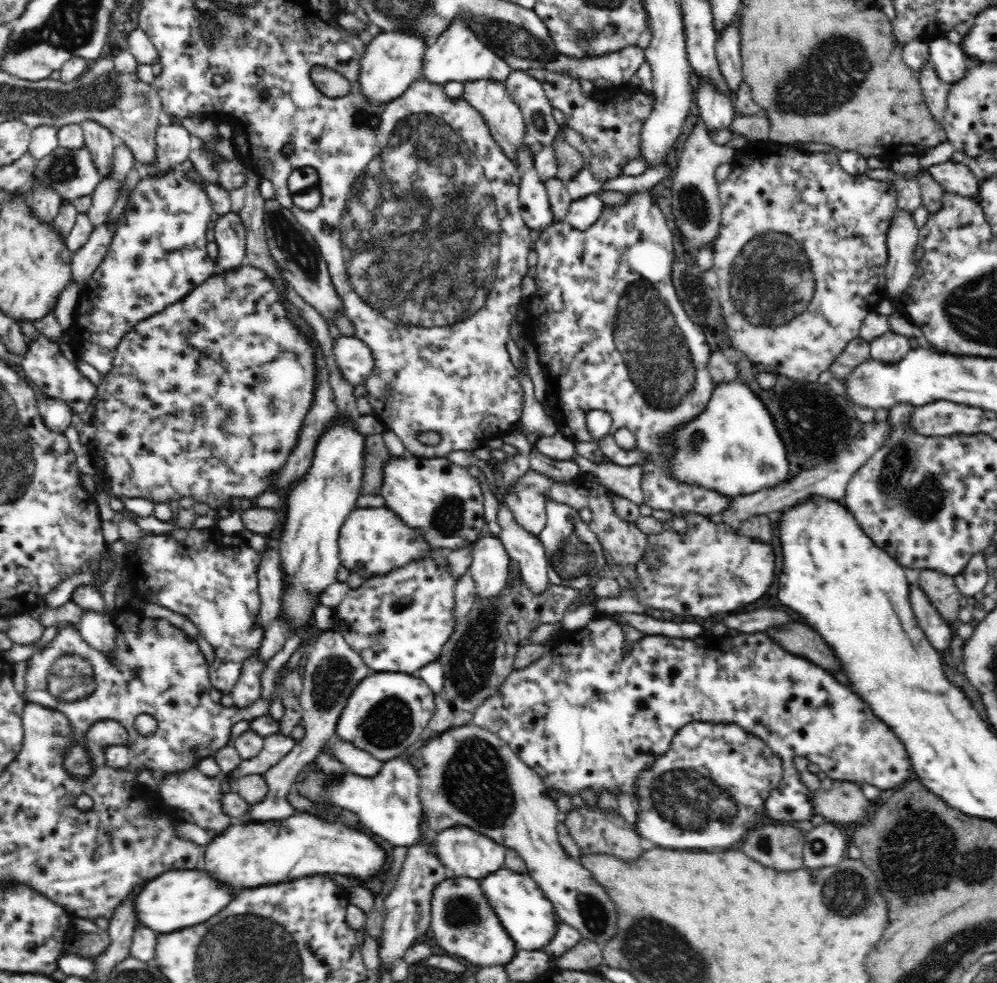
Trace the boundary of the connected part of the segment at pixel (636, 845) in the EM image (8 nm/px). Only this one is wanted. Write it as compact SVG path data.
M586 806L576 808L566 816L566 829L580 847L582 857L591 854L614 854L622 860L634 860L644 849L640 846L640 838L620 812L588 810Z

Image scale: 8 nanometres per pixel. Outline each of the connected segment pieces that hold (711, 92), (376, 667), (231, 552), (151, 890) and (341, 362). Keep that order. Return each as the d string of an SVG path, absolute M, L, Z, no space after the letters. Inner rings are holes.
M700 81L697 90L694 94L694 111L697 112L700 117L705 121L704 127L708 129L708 134L711 130L722 130L723 128L729 128L730 124L735 120L735 109L733 101L724 96L724 93L716 92L716 89L709 88L704 84L704 81Z
M420 557L406 562L404 566L394 567L384 575L373 575L364 579L360 586L350 589L342 598L335 612L337 630L373 671L396 671L415 674L429 662L439 660L443 646L455 632L457 621L454 616L455 582L446 565L440 565L434 557Z
M194 526L190 529L175 528L160 535L145 534L139 543L128 543L127 547L125 569L134 595L145 604L152 602L187 616L198 627L200 634L214 649L215 659L208 664L209 682L223 694L230 694L240 678L242 662L259 650L265 635L265 630L258 623L262 601L257 570L261 554L250 547L242 535L226 534L218 528L196 529Z
M170 870L158 875L156 878L144 883L140 891L132 898L135 924L144 929L150 929L154 933L169 934L188 926L196 926L200 922L206 922L232 898L234 890L230 886L224 886L224 890L216 890L212 882L208 882L206 871Z
M341 335L334 339L334 359L336 359L342 379L356 387L362 385L373 374L374 357L364 341Z

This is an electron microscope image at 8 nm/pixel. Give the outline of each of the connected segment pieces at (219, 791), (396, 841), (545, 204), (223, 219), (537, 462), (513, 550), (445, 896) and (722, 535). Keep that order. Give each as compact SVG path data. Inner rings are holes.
M186 767L181 771L168 771L163 775L157 789L161 800L172 808L184 810L192 816L192 823L213 833L224 832L234 822L235 818L225 810L225 796L234 791L234 785L226 782L227 775L220 773L208 777L200 772L198 767Z
M405 755L383 761L380 772L376 776L361 777L349 773L344 780L334 782L334 786L328 790L320 788L317 778L313 778L308 772L306 780L300 782L300 785L294 784L294 789L298 795L307 794L307 796L320 796L326 791L327 794L331 794L333 802L339 804L340 808L347 808L348 811L356 812L356 815L360 816L360 827L382 837L394 847L410 848L414 846L414 842L420 840L422 835L420 782L418 767Z
M530 148L520 152L518 168L524 168L522 182L517 184L518 201L520 201L521 215L530 230L541 232L550 223L555 222L552 212L549 212L548 189L538 178L539 171L534 170Z
M227 212L215 221L215 243L219 253L215 258L216 273L232 272L246 261L247 232L240 215Z
M535 447L532 448L532 452L530 453L530 467L532 468L532 472L541 473L560 484L566 484L572 478L582 475L580 467L576 465L576 461L556 461L555 459L550 459L540 454Z
M500 500L497 512L500 533L497 537L503 542L510 558L519 563L519 574L522 582L530 587L534 594L541 593L551 583L547 575L545 548L542 541L526 529L523 529L514 518L506 503Z
M449 875L433 887L429 900L431 929L429 940L438 951L454 957L465 958L474 967L505 966L516 956L517 948L505 933L492 905L484 898L479 879Z
M680 514L686 520L686 530L683 533L671 530L668 521L663 523L660 534L649 534L648 548L643 557L635 563L635 570L640 579L632 590L622 589L620 596L606 598L599 595L596 608L602 615L626 612L630 614L645 614L646 610L658 613L670 610L675 619L685 616L701 616L708 618L718 612L734 613L738 608L745 607L760 599L774 582L774 562L777 559L775 544L766 544L756 538L742 536L736 530L724 523L714 523L711 518L702 514Z

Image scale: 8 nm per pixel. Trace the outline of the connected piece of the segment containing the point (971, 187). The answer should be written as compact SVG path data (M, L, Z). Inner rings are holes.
M949 160L927 168L926 172L931 174L943 190L977 199L980 181L968 165Z

